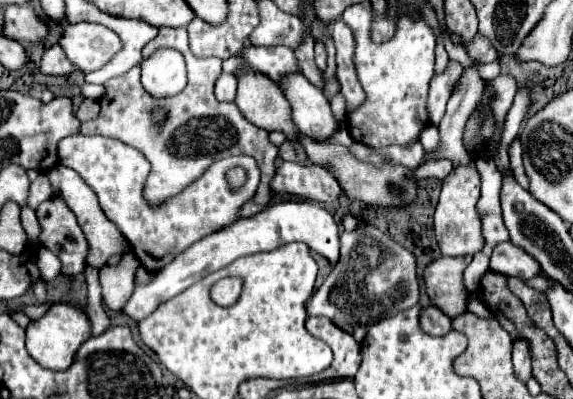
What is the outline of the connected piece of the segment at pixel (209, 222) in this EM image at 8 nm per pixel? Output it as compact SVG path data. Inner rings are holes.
M71 135L61 139L57 149L59 163L75 169L93 187L105 217L111 219L119 231L123 231L125 239L133 247L133 253L139 257L147 271L161 271L171 259L175 259L195 241L203 239L213 231L221 231L233 225L235 219L239 219L237 213L241 211L241 207L255 195L261 177L257 161L253 157L225 157L215 161L199 179L185 187L185 191L173 195L173 199L165 199L165 203L151 205L143 197L143 185L147 181L151 165L147 157L135 147L103 135ZM235 165L241 165L249 171L249 185L243 187L243 199L237 199L225 183L225 171Z

